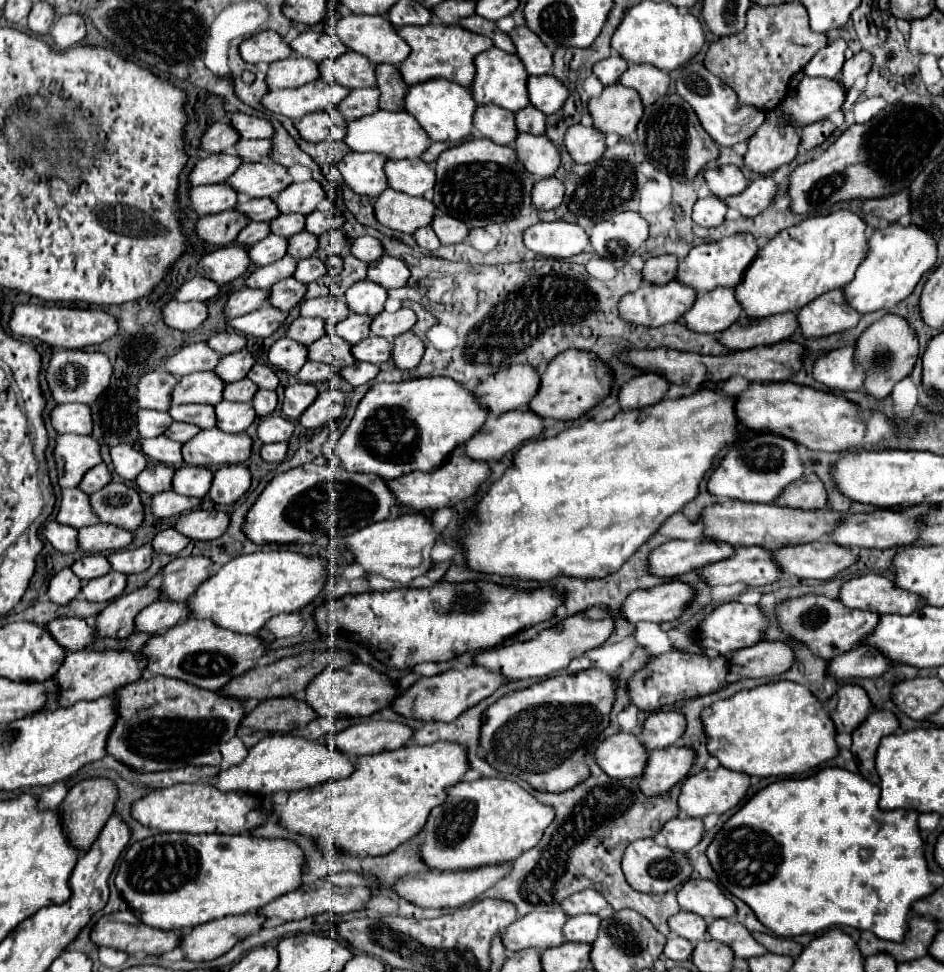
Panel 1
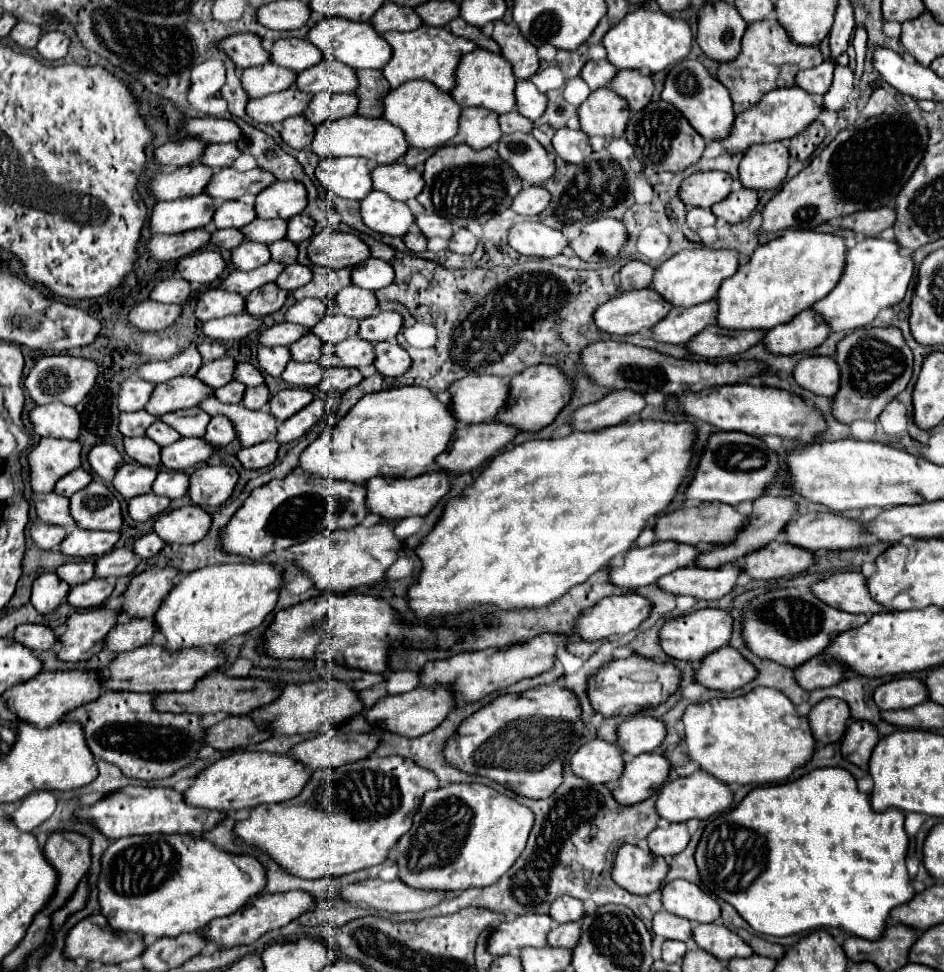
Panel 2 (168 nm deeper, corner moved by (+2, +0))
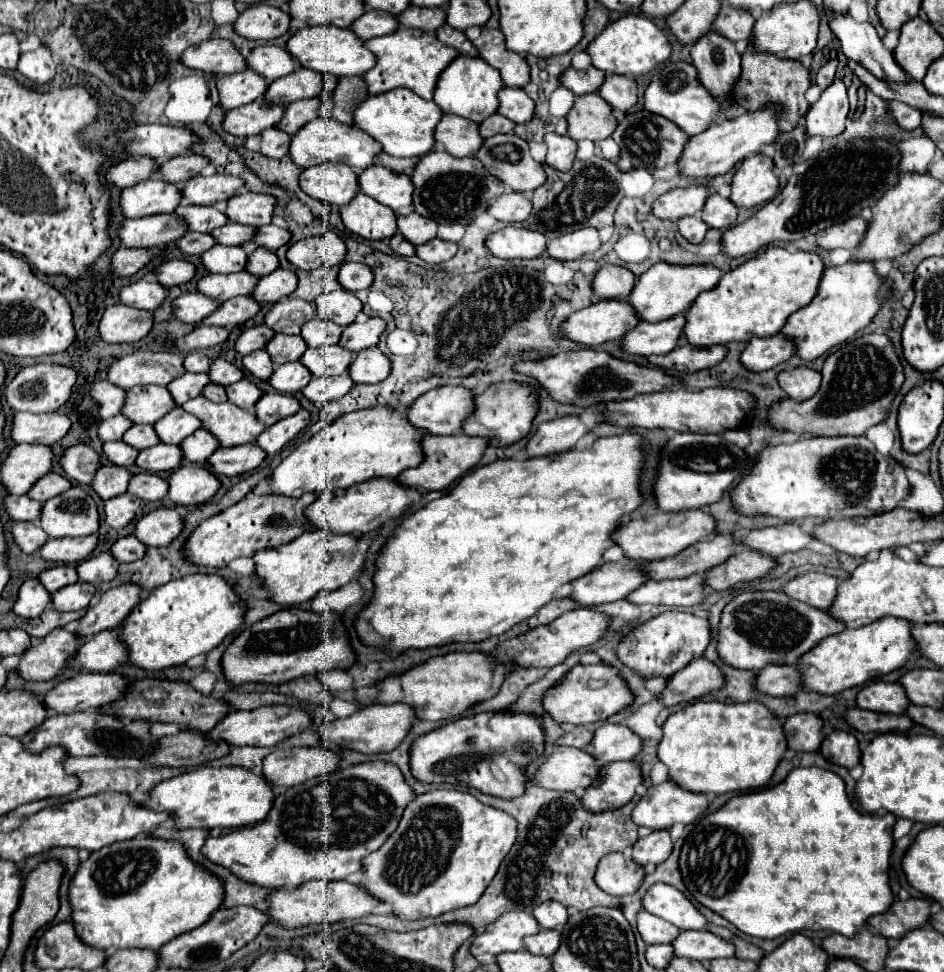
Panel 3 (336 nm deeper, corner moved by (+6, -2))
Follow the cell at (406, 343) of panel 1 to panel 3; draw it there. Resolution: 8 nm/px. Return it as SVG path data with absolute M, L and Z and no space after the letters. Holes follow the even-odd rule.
M376 346L356 354L350 366L350 376L356 384L378 384L392 372L392 362Z

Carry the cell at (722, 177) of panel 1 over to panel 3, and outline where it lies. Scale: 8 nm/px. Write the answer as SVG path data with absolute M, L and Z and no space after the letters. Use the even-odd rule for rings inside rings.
M690 184L686 188L672 188L654 202L654 216L662 220L678 220L698 214L710 196L708 184Z

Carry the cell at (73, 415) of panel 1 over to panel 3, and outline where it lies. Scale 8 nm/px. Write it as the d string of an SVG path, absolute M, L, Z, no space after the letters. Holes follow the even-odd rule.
M16 412L12 426L12 440L16 444L46 444L52 446L60 442L70 430L70 420L66 414L32 414L32 412Z

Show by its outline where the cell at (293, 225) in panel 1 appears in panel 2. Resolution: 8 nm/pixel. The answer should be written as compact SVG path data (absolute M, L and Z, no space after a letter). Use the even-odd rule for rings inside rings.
M254 220L248 226L242 226L240 232L244 234L246 240L272 244L284 238L284 226L286 226L286 220Z

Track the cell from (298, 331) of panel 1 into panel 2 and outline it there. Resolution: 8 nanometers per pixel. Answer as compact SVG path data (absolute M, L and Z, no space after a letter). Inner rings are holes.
M280 322L280 324L274 324L266 330L262 330L258 334L258 342L262 346L290 346L292 342L296 342L296 338L300 338L300 334L306 334L306 332L310 332L310 330L304 326Z

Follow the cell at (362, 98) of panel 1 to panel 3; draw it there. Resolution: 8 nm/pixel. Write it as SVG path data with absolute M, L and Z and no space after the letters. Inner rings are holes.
M310 98L310 100L298 100L286 106L286 114L282 122L278 124L280 130L294 134L310 120L316 120L322 116L322 98Z

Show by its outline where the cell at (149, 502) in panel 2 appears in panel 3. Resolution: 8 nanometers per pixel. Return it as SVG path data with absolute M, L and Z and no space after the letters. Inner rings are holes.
M122 494L122 496L106 500L104 510L106 510L106 522L112 528L120 530L128 526L138 512L144 510L144 502L132 494Z

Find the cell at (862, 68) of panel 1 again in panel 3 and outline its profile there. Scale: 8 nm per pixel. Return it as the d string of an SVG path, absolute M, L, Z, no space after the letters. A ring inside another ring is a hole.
M836 78L820 96L818 102L814 102L806 116L806 134L814 136L820 134L824 138L836 136L844 132L846 114L850 110L848 104L848 90L840 78Z

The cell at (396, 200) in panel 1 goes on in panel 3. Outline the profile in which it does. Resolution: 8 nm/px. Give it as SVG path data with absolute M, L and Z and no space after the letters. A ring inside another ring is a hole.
M358 192L348 206L340 208L340 216L350 232L368 240L388 240L398 232L394 210L362 192Z

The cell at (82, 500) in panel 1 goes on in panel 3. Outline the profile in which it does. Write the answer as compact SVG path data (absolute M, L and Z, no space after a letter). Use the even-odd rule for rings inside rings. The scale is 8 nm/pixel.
M8 496L4 500L6 510L12 520L28 520L34 522L40 518L40 502L28 496Z

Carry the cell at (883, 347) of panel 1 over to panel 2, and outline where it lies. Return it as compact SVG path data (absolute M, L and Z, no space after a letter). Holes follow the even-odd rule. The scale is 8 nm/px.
M858 328L838 342L834 360L840 368L840 388L832 396L832 416L842 424L852 424L854 420L876 420L884 406L892 402L912 378L912 352L898 328Z

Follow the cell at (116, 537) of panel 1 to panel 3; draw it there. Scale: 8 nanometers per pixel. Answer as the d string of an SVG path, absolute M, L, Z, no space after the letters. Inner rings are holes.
M94 534L82 538L54 538L40 548L40 556L56 564L78 564L86 560L96 546L98 536Z

